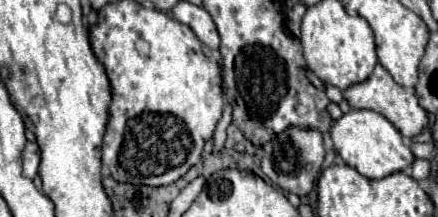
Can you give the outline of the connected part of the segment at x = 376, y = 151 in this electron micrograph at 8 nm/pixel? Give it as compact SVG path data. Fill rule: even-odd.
M351 109L341 119L333 121L329 133L337 155L367 179L381 179L395 171L407 171L411 161L415 159L409 147L403 145L399 131L383 115L375 111Z

